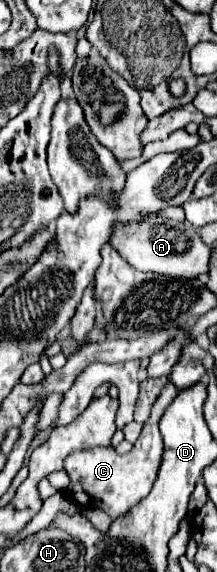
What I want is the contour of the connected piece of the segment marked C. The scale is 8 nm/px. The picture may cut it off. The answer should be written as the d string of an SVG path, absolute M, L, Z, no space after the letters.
M167 383L157 401L151 407L151 415L143 425L143 431L139 439L135 441L133 449L127 455L117 455L113 447L97 447L93 451L75 451L75 455L69 455L65 461L65 471L71 477L69 485L69 495L83 507L95 507L103 509L109 517L119 519L125 517L141 499L145 499L151 491L151 485L157 477L157 471L161 467L161 457L163 457L163 439L159 431L159 419L169 407L169 403L177 397L177 387L173 383Z

